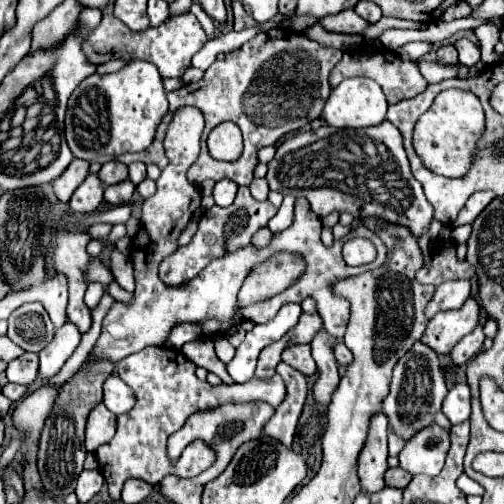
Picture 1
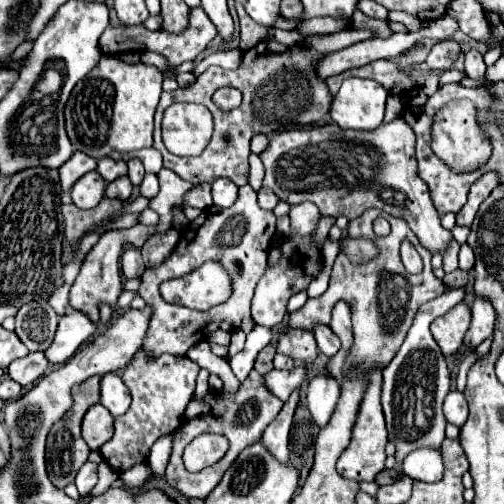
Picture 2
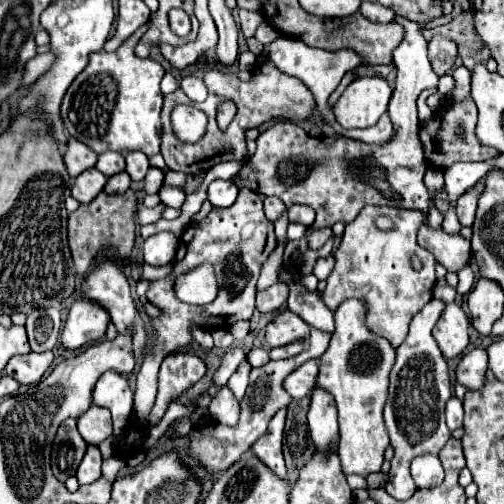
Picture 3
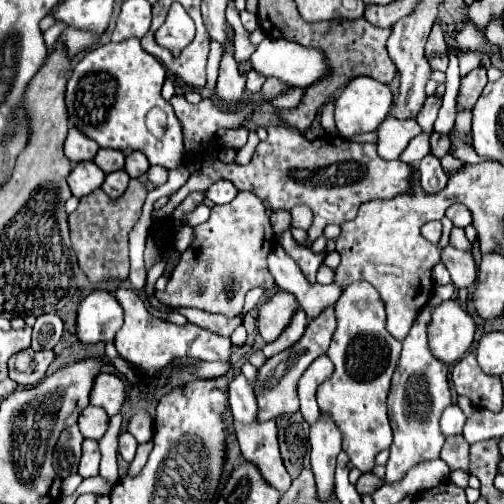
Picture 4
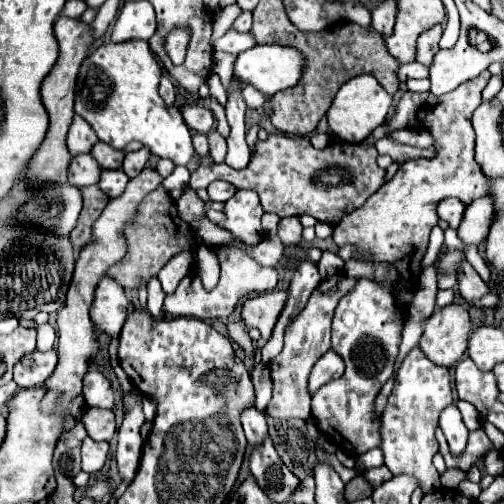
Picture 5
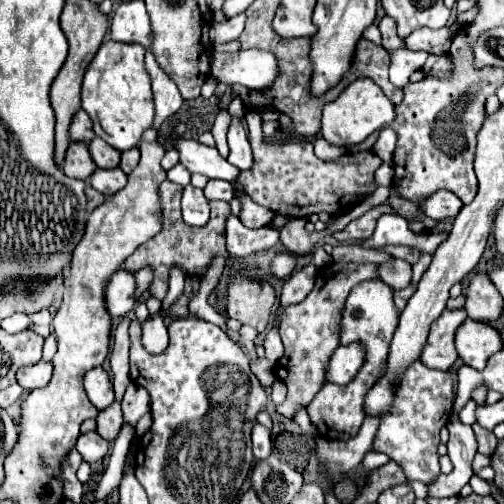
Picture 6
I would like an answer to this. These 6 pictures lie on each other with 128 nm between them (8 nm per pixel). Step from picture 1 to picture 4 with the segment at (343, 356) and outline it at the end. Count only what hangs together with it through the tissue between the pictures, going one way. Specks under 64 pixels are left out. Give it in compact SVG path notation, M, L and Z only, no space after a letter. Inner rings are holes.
M276 246L270 252L268 268L270 268L270 274L274 276L276 284L280 286L280 290L292 292L298 306L306 312L308 318L320 316L320 312L324 312L324 308L334 306L336 300L340 298L340 286L336 286L336 284L322 286L318 282L310 282L302 274L302 270L296 266L296 262L280 246Z

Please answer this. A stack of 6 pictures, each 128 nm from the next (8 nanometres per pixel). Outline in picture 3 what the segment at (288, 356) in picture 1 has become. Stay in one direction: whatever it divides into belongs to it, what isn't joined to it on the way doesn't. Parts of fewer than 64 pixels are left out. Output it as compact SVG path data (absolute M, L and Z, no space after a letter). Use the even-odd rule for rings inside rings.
M284 310L266 326L266 340L270 346L286 346L310 336L310 326L304 324L294 312Z

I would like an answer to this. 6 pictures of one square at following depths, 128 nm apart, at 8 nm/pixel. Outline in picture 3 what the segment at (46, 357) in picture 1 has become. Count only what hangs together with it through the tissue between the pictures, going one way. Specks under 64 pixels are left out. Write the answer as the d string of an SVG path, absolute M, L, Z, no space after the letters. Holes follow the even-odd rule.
M78 298L68 312L68 318L60 336L60 346L64 350L76 350L76 348L82 348L84 344L98 342L106 334L108 322L110 322L110 316L104 308L100 308L92 300Z

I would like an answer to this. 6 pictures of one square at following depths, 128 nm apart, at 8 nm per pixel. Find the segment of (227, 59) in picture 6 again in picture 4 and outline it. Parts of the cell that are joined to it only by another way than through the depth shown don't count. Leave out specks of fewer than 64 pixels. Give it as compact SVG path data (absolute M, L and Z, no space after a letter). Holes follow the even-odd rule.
M264 38L256 52L250 58L252 68L262 74L262 76L274 76L278 80L284 80L292 86L298 88L308 88L308 84L316 84L316 80L320 80L320 76L324 76L324 68L328 68L328 64L324 64L324 52L320 52L318 48L304 48L296 42L290 40L272 40L272 38Z

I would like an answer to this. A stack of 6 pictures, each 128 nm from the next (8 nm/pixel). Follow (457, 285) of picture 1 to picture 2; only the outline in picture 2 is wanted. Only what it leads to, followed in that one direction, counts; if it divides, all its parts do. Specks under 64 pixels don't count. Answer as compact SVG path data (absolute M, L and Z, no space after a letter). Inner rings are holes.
M450 288L442 296L422 304L414 318L414 324L394 356L394 360L384 368L382 384L382 408L386 416L388 440L396 444L396 462L400 464L404 456L422 446L438 448L442 444L446 418L442 414L442 402L450 392L450 372L446 360L430 334L430 324L434 318L446 314L452 306L464 300L464 288Z

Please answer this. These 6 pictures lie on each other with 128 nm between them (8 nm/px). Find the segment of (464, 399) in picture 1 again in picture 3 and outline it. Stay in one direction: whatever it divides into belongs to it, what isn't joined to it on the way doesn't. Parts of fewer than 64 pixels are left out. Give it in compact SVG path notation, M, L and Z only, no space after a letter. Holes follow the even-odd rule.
M452 396L446 404L446 424L448 424L450 430L456 430L456 428L462 428L462 420L464 420L462 400Z

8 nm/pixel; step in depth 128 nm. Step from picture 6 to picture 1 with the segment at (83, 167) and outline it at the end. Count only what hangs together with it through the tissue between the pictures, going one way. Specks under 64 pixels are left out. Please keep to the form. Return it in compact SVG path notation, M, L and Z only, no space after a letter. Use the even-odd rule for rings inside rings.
M90 174L72 194L70 198L70 208L78 214L90 214L96 212L100 208L100 204L104 202L102 198L104 194L104 184L100 182L100 178L96 174Z

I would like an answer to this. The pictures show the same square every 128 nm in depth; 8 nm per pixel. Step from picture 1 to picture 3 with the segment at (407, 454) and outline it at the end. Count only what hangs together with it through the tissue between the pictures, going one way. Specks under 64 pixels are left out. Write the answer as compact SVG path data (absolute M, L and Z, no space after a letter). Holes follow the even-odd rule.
M434 454L416 456L410 464L410 472L418 488L434 488L444 480L444 468L440 464L440 458Z

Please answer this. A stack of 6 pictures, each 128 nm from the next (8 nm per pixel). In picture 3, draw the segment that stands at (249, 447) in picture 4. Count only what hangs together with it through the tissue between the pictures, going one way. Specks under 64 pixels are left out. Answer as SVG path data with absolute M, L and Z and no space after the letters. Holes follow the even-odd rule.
M228 386L220 388L220 392L212 398L210 402L210 414L214 420L220 420L222 424L228 424L228 426L234 426L238 422L238 400L236 396L232 396L232 390ZM286 408L278 410L276 416L270 420L270 426L262 438L258 438L252 446L254 454L280 478L286 478L286 466L282 456L282 440L284 440L284 420Z

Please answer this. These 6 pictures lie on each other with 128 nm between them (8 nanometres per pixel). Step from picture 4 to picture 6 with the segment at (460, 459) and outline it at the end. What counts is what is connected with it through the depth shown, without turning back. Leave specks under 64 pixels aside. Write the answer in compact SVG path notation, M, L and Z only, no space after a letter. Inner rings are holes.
M474 424L474 434L476 434L476 440L478 440L478 452L490 456L496 450L498 438L494 434L490 434L488 430L484 430L480 424Z

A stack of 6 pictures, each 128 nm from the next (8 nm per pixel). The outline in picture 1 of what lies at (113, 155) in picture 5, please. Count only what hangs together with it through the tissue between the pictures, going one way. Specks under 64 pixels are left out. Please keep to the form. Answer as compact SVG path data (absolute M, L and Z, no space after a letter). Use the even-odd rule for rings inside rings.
M106 162L106 164L102 164L102 168L100 168L100 172L98 172L98 178L100 178L106 186L124 182L124 180L128 180L128 168L126 168L122 162Z

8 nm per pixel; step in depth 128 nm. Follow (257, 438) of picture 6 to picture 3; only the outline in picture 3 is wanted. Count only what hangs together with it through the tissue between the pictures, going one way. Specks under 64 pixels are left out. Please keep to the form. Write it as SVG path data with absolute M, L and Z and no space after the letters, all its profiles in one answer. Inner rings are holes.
M248 358L238 366L238 370L230 376L230 380L228 380L228 386L230 386L230 390L234 392L234 396L238 398L238 400L242 400L242 396L244 396L244 392L246 392L246 388L248 388L248 374L250 374L250 364L248 364Z

